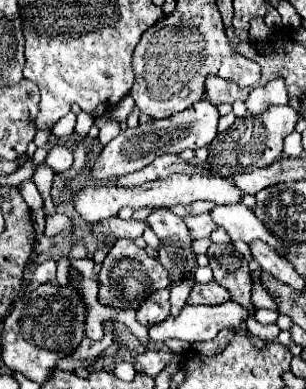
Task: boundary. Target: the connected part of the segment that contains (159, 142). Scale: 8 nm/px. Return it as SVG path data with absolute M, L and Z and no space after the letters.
M202 98L192 108L178 112L174 116L168 116L164 120L150 120L146 124L138 124L136 128L126 128L114 140L110 140L104 146L104 150L98 154L98 158L90 168L92 176L98 180L118 178L118 176L142 170L162 154L180 154L182 150L188 150L188 148L198 150L202 146L208 146L218 134L218 118L220 118L218 108L210 104L206 98Z

